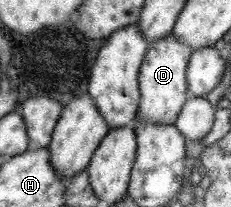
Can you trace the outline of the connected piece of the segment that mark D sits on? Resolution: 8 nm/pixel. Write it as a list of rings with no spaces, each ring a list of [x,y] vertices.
[[[167,33],[165,37],[157,39],[155,43],[149,43],[147,51],[143,56],[138,73],[138,91],[140,100],[135,119],[131,124],[131,129],[135,128],[135,123],[151,123],[151,125],[171,125],[179,113],[179,109],[188,97],[185,96],[187,91],[186,69],[191,55],[191,47],[179,43],[173,33]]]

